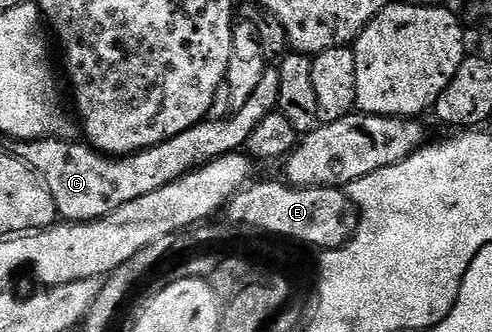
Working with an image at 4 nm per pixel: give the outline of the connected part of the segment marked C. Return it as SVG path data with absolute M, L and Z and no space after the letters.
M265 69L262 81L258 83L258 88L254 88L250 100L246 100L242 108L232 110L229 118L213 117L205 120L162 144L152 146L149 150L140 150L136 154L113 160L83 141L67 142L67 137L53 136L21 141L18 157L40 177L54 200L57 215L65 223L93 222L105 218L110 212L122 208L122 204L138 196L146 196L170 184L195 167L204 166L227 154L243 151L250 140L250 132L254 132L259 122L266 120L266 116L279 107L279 79L279 69Z

